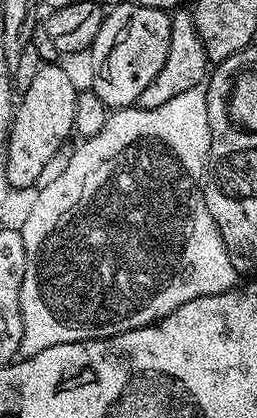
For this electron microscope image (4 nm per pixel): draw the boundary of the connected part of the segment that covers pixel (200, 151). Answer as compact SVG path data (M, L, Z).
M204 84L191 87L191 91L183 91L183 95L175 95L175 99L170 99L167 103L163 103L159 107L151 107L150 109L139 109L130 107L128 109L118 109L110 112L107 123L103 123L103 131L99 131L99 135L84 138L75 148L74 154L71 156L71 163L68 164L60 177L56 178L50 186L43 190L36 190L33 206L29 209L29 214L25 217L25 222L19 225L21 230L21 238L23 239L23 251L27 251L27 267L23 271L23 287L21 288L21 314L23 315L23 339L21 340L22 358L31 355L39 355L39 351L47 351L47 347L59 347L63 343L79 343L80 341L98 341L104 337L114 337L120 333L126 333L132 329L141 329L145 325L152 325L154 321L160 321L162 317L171 315L179 307L183 307L183 303L191 303L191 299L199 299L207 295L219 295L225 293L229 289L234 288L238 284L239 274L235 271L235 267L231 267L231 255L227 255L227 247L223 243L223 235L219 235L219 227L215 227L215 219L211 219L211 215L207 211L207 203L205 202L205 178L209 173L209 152L211 151L211 127L207 119L207 88Z

